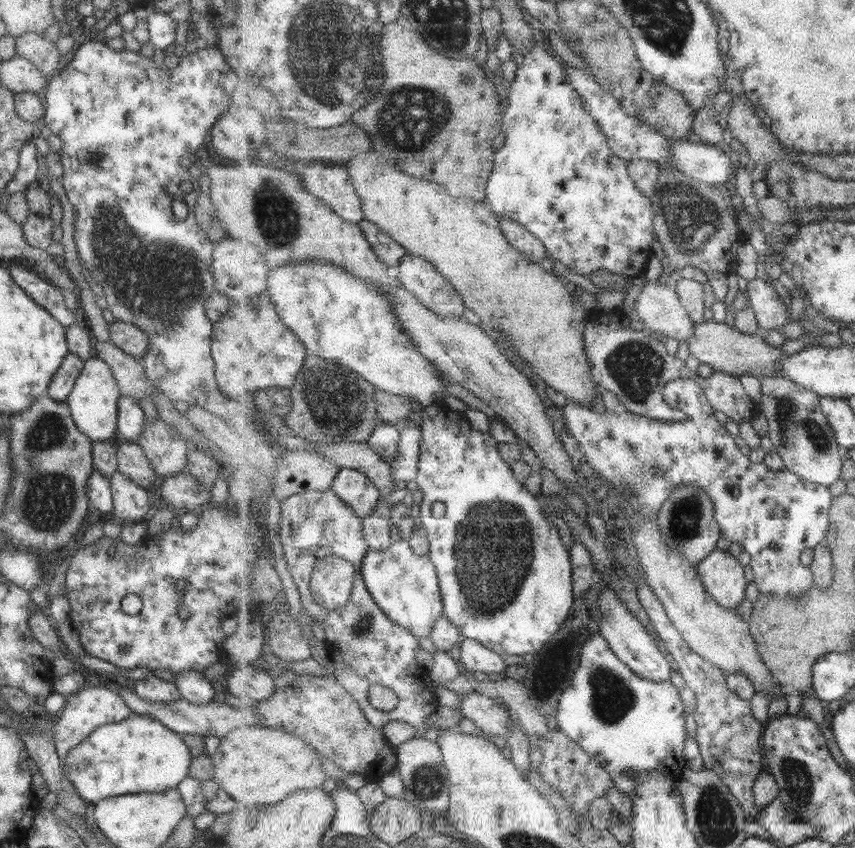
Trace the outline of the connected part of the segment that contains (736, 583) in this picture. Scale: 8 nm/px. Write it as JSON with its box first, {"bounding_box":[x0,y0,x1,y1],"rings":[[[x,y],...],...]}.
{"bounding_box":[696,549,745,610],"rings":[[[713,549],[696,570],[705,588],[725,608],[735,610],[745,600],[745,568],[727,550]]]}

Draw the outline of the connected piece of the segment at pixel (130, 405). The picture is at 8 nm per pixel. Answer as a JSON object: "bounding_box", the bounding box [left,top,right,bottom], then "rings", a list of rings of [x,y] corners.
{"bounding_box":[117,396,145,442],"rings":[[[120,396],[117,401],[117,410],[117,440],[126,439],[127,442],[134,442],[145,423],[138,401],[130,396]]]}

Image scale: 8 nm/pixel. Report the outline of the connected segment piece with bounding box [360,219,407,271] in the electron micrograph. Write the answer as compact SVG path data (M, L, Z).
M362 220L360 227L363 229L365 239L372 245L373 251L393 271L401 264L407 250L396 242L391 236L383 232L376 223L370 220Z

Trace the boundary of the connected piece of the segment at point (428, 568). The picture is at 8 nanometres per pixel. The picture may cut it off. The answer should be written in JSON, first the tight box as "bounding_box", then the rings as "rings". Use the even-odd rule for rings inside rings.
{"bounding_box":[362,540,444,637],"rings":[[[407,540],[395,541],[385,551],[369,547],[362,575],[375,602],[387,616],[417,637],[429,637],[437,619],[444,614],[440,577],[430,555],[417,555]]]}

